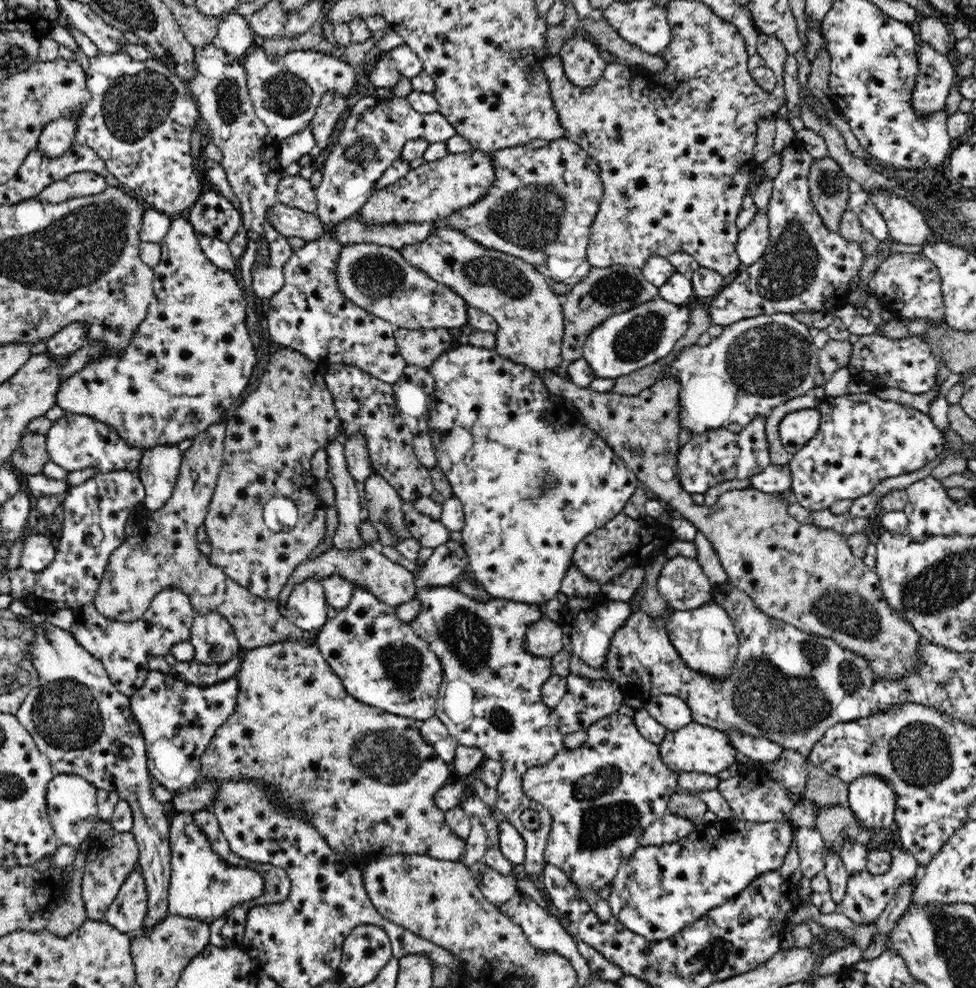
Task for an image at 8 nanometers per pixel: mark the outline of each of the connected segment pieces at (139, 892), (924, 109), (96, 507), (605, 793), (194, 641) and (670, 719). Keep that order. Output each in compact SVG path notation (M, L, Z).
M139 863L126 875L104 920L123 933L138 931L148 914L148 891Z
M919 40L916 49L918 76L910 107L918 118L928 119L945 108L956 74L947 57L938 54L929 44Z
M110 471L101 472L97 477L91 478L84 483L70 486L62 497L61 508L63 509L63 531L54 561L41 572L31 572L19 567L17 570L8 572L12 580L10 594L21 600L32 610L40 610L50 614L54 610L68 608L77 610L88 604L93 604L98 593L101 580L104 577L108 564L113 556L112 552L126 540L126 524L128 518L135 513L138 504L143 504L145 489L139 485L135 472Z
M619 711L609 714L608 716L600 717L584 731L585 744L576 750L565 750L561 753L561 757L550 760L544 766L532 767L526 770L521 778L521 787L524 789L524 794L534 799L536 802L544 805L552 815L552 828L545 846L544 858L546 862L556 865L556 868L562 870L564 874L573 882L578 890L589 890L590 892L600 892L607 886L611 886L611 881L614 880L616 873L620 868L620 864L626 862L629 856L641 846L641 836L652 824L656 818L660 818L664 813L668 812L668 799L675 793L677 788L677 772L668 768L662 761L658 752L658 745L646 740L636 728L633 717L626 716Z
M205 608L195 613L187 639L194 648L193 660L208 666L222 666L242 653L240 641L231 623L216 609Z
M660 694L643 700L643 706L664 728L680 730L693 720L684 700L676 696Z

